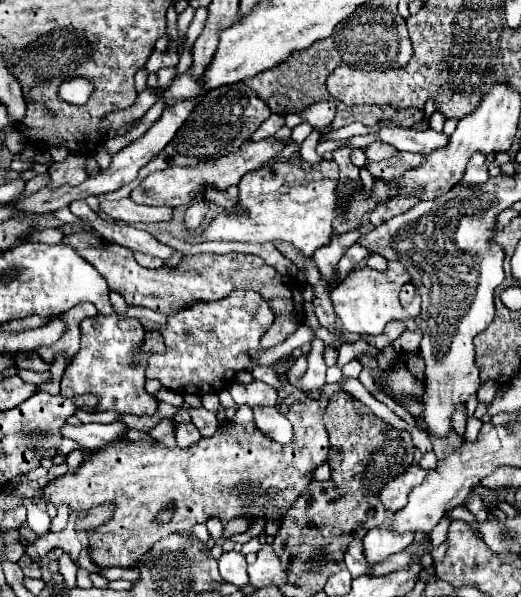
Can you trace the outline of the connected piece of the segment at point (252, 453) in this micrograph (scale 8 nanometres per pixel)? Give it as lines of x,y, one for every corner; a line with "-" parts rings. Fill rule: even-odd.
341,382
337,384
325,384
320,389
319,398
303,398
295,402
289,412
287,420
293,424
293,440
289,444
279,444
265,436
255,422
251,424
225,424
219,426
217,432
211,438
201,438
197,444
189,448
167,448
161,442
147,442
147,440
135,440
135,442
111,442
97,452
93,452
89,458
85,458
77,470
67,472
51,482
41,492
43,502
59,506
69,506
71,512
87,514
95,506
111,504
113,516
105,520
95,530
89,530
89,556
99,572
119,566
119,568
131,568
135,566
145,552
153,548
153,542
165,538
171,532
189,532
195,522
205,524
209,518
219,518
223,526
235,518
249,518
265,520
265,522
281,522
289,508
295,504
295,500
307,492
309,484
313,482
313,470
329,460
329,434
325,430
322,420
325,408
335,390
341,390
-
161,504
173,504
175,514
167,526
153,526
151,518
157,514

